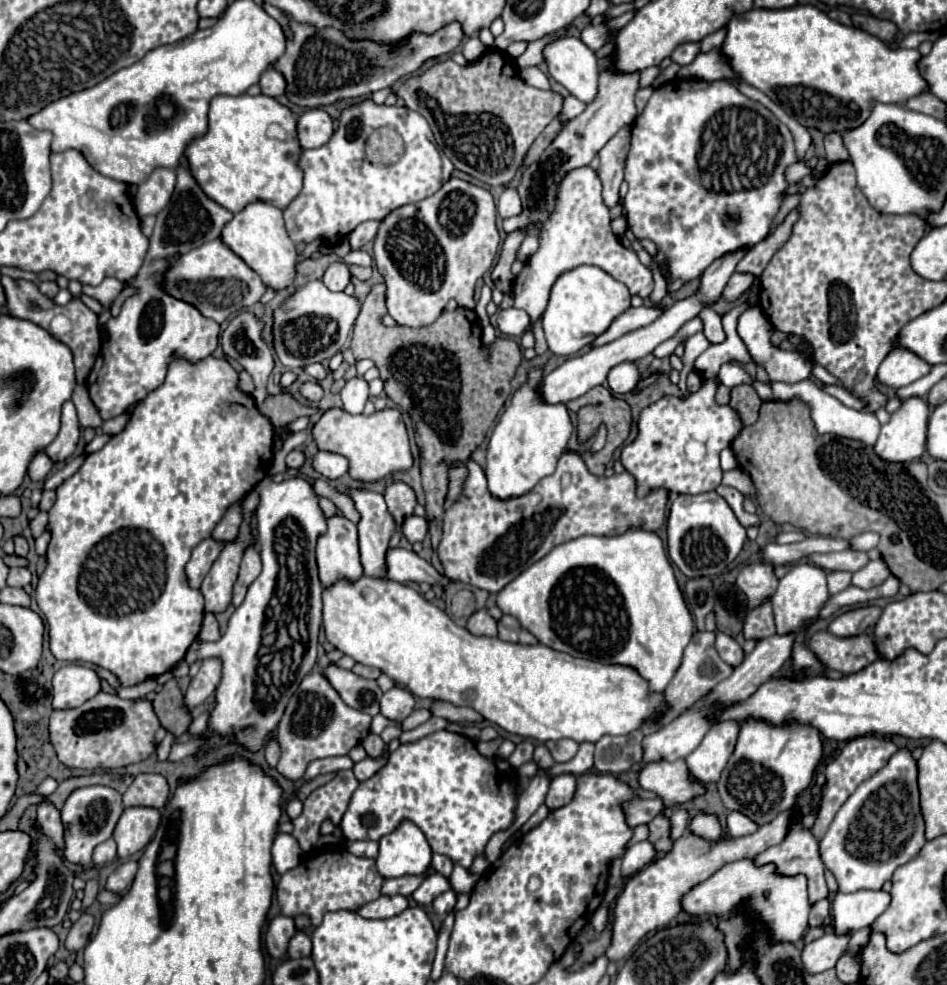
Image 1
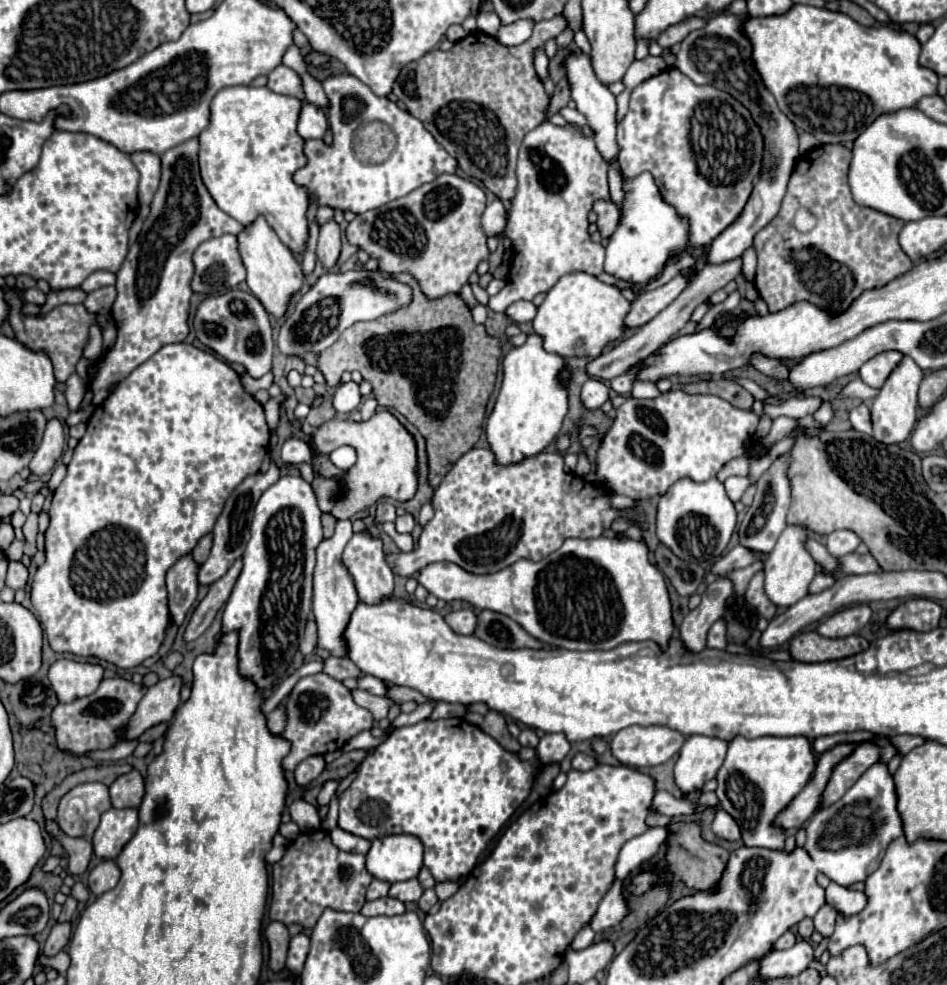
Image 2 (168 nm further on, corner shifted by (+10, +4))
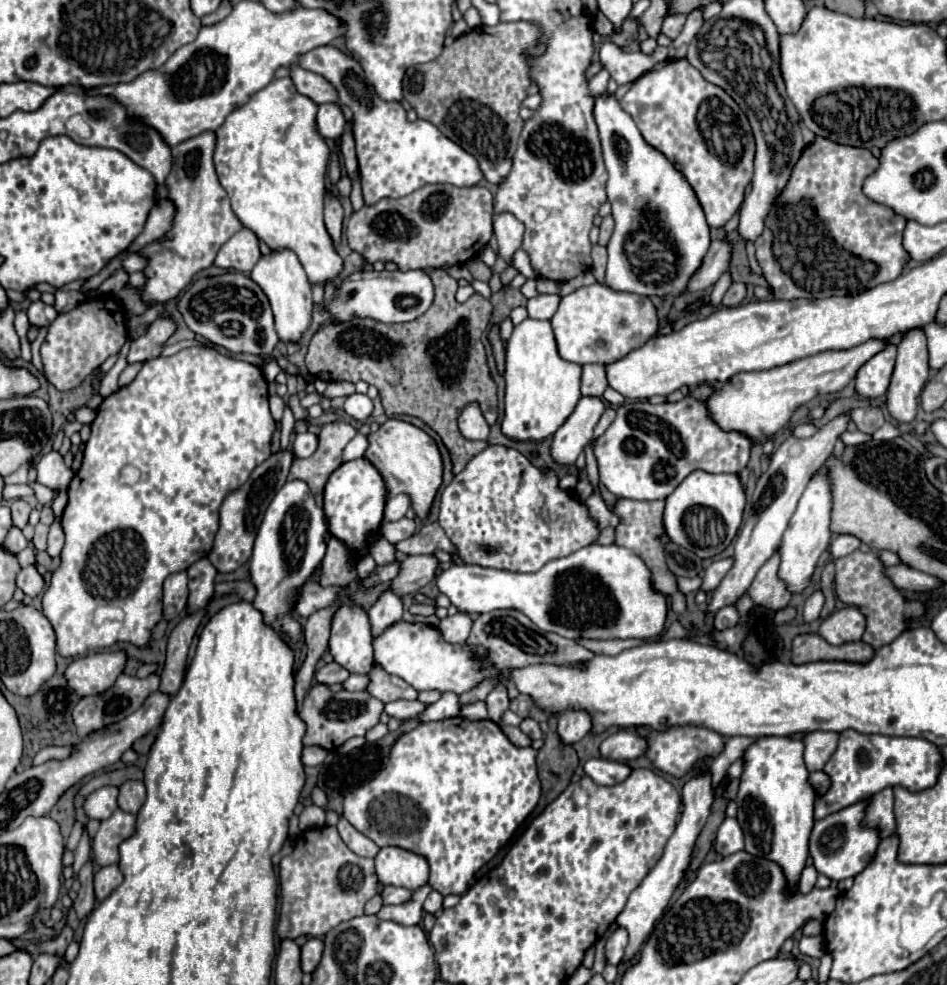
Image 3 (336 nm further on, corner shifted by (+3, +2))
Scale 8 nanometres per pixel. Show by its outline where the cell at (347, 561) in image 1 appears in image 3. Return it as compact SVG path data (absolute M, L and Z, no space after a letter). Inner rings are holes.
M343 604L333 616L329 652L335 662L347 668L351 674L367 674L373 668L373 644L371 644L369 618L363 608Z

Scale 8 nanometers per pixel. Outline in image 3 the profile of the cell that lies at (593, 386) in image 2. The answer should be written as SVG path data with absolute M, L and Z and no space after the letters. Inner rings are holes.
M585 396L579 400L573 414L553 434L551 456L557 464L561 466L575 464L577 456L593 440L593 428L599 422L603 410L605 404L601 398Z

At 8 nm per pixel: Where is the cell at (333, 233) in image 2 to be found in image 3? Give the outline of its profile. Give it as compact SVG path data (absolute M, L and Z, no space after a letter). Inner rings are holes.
M335 194L325 196L325 226L327 226L333 242L339 244L341 226L343 226L343 208Z

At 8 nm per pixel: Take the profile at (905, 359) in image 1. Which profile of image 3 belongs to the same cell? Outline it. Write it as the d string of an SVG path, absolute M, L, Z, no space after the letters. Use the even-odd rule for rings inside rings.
M885 342L885 348L871 356L855 374L855 392L863 398L879 398L887 392L895 366L897 348Z

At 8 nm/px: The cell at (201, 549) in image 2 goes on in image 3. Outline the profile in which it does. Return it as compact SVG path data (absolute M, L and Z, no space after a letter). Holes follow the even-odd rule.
M201 558L187 568L187 574L189 574L187 614L191 614L191 612L199 612L201 608L205 608L205 604L211 600L217 570L207 558Z

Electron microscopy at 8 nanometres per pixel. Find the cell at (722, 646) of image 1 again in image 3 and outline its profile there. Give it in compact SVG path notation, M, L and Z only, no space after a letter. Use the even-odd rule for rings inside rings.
M735 606L721 608L715 614L715 628L717 630L725 630L725 628L731 628L731 626L737 626L737 624L739 624L739 612L735 610Z

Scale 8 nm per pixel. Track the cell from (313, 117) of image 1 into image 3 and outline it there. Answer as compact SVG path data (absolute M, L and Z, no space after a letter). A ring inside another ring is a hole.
M321 104L317 114L317 128L323 138L339 138L345 130L345 116L339 104Z

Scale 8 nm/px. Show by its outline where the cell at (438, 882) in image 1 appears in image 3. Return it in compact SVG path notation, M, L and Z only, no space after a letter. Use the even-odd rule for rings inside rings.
M383 886L381 890L381 898L383 898L383 904L403 904L411 898L411 890L407 888L399 888L399 886Z

